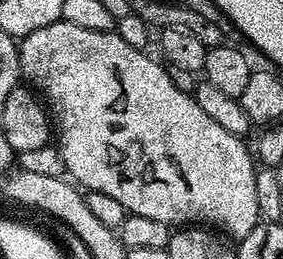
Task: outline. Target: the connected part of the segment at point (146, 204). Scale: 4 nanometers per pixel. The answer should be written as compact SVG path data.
M64 20L52 23L48 27L40 27L40 31L32 31L20 41L21 72L24 74L25 80L27 77L31 81L29 84L44 98L45 104L56 122L56 144L66 164L66 173L83 190L112 195L112 199L118 200L126 208L127 214L144 215L144 219L156 219L159 223L171 227L198 227L201 225L216 227L214 225L219 225L223 230L218 229L227 238L241 239L248 236L260 223L260 214L256 201L256 161L248 145L245 145L247 142L243 138L224 131L224 127L220 127L220 123L208 119L208 115L195 103L193 96L185 94L176 87L170 78L167 66L165 64L157 65L149 57L150 55L149 52L136 47L128 47L128 43L124 43L124 39L120 39L117 31L108 33L84 31L84 27L75 27L73 23Z

